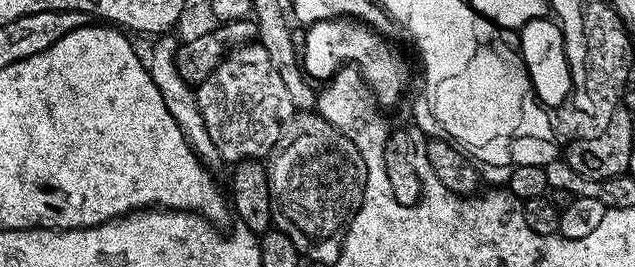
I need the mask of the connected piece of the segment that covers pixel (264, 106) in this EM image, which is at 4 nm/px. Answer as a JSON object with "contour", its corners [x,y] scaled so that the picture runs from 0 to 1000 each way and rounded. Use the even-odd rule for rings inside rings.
{"contour":[[[408,157],[365,184],[348,228],[348,243],[321,307],[309,318],[307,341],[320,457],[326,457],[326,487],[332,502],[332,532],[354,607],[411,599],[422,588],[443,536],[449,472],[465,431],[458,352],[452,352],[452,318],[446,292],[439,292],[439,262],[433,262],[420,187]]]}

